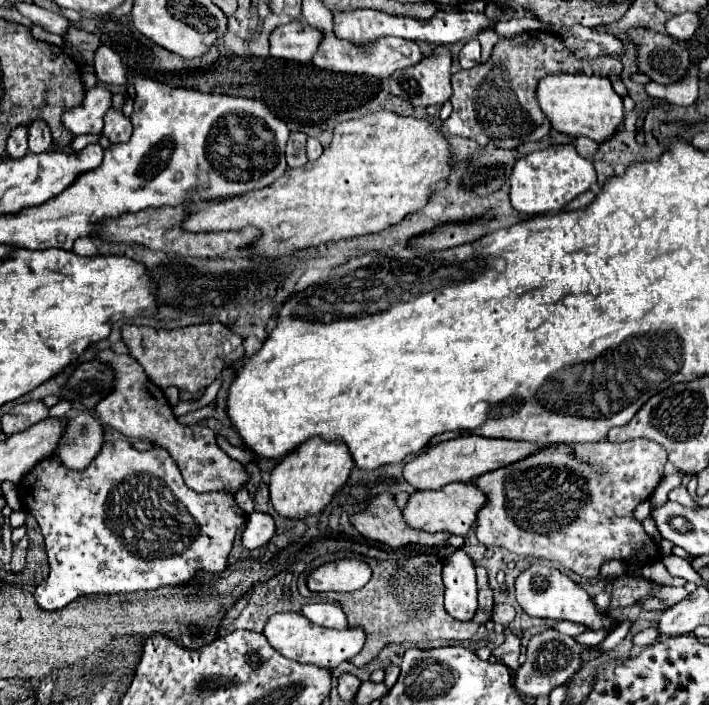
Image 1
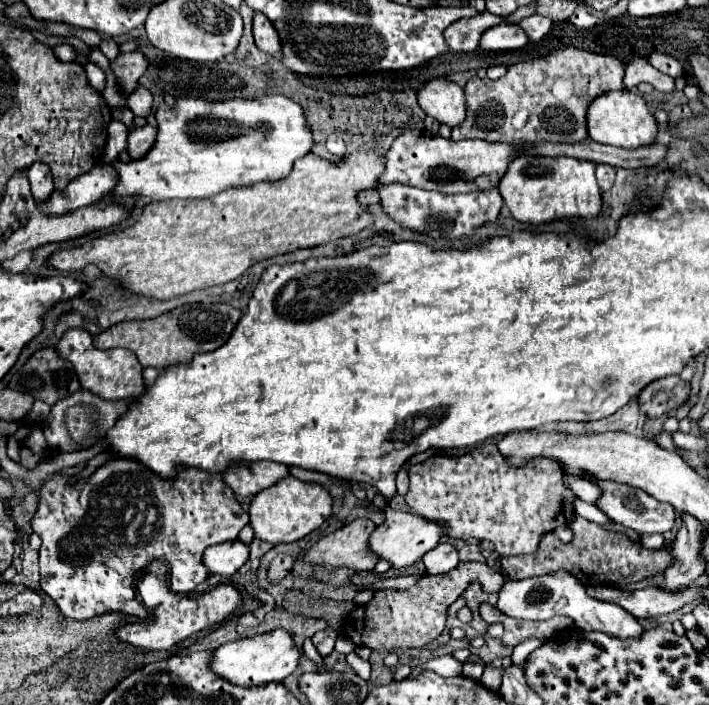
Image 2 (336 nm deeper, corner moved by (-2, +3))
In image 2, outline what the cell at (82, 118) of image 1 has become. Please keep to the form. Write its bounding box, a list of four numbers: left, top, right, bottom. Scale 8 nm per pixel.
[112,51,148,93]

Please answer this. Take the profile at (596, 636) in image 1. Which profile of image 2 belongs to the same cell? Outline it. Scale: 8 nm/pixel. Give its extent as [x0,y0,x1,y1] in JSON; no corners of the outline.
[512,639,544,665]

